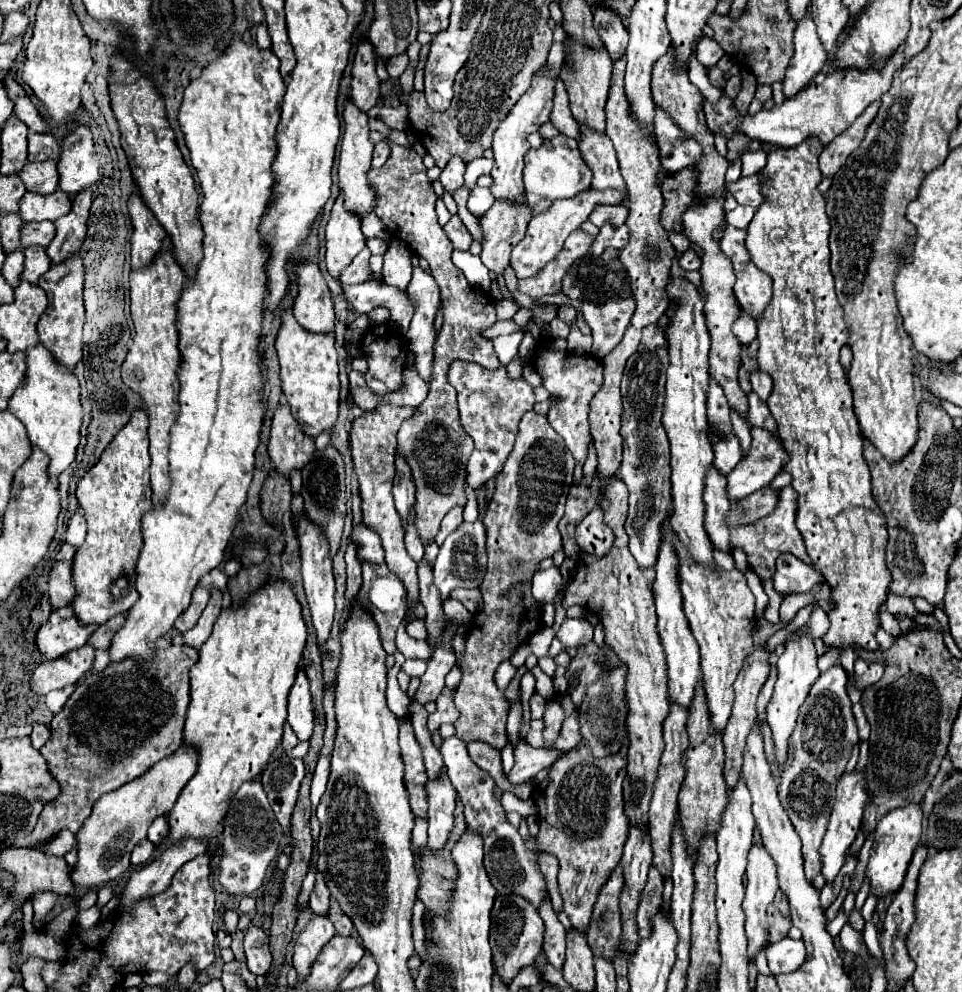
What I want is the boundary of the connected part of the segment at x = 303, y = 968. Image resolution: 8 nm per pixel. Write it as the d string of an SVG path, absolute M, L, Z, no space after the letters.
M317 916L305 924L305 928L299 932L295 940L295 952L293 952L293 966L299 976L307 976L311 962L317 958L319 950L323 950L325 942L335 936L333 922L327 916Z

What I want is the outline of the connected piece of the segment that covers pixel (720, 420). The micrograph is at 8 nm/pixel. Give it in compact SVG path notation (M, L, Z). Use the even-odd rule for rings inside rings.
M709 378L709 390L707 390L707 416L709 422L715 426L715 430L731 430L729 402L721 386L713 378Z

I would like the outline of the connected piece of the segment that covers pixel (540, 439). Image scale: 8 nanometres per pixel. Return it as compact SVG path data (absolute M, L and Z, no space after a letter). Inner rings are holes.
M527 412L519 422L519 434L515 440L515 446L503 466L503 470L497 476L497 490L493 500L489 502L489 508L485 512L483 524L487 528L487 554L489 554L489 568L485 574L485 580L481 584L483 594L483 608L479 614L475 614L467 626L467 638L465 638L465 654L459 660L461 668L461 682L455 690L455 706L461 712L459 720L455 722L457 736L465 742L481 740L491 744L493 748L501 750L505 746L505 722L509 712L509 700L505 698L504 692L495 686L493 674L495 668L511 658L517 648L529 638L529 634L535 628L545 626L539 612L539 602L531 596L531 578L537 572L537 566L541 560L551 558L555 552L561 550L561 534L557 530L557 522L563 516L565 500L569 494L569 488L573 484L573 468L575 460L571 458L571 452L567 446L563 446L563 440L555 430L549 426L547 418L537 412ZM521 584L523 588L517 590L515 586Z

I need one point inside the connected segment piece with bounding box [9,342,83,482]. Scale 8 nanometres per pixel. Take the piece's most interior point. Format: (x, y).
(47, 401)

